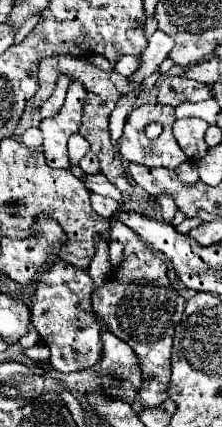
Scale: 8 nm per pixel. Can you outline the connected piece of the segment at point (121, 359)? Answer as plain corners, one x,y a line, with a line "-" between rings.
103,332
101,336
103,340
103,360
101,360
101,368
93,368
93,372
73,372
73,374
61,374
57,370
51,368
49,362
39,362
47,376
55,378
55,380
61,380
63,386
69,390
69,392
85,392
85,388
89,388
89,384
101,384
101,388
105,388
105,392
109,392
111,396
117,396
125,402
133,402
135,396
137,396
137,390
141,388
143,384
143,372
141,372
141,362
137,358
137,354
133,352
133,348
129,348
127,342
119,340
117,336
113,336
111,332

